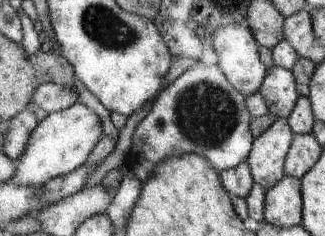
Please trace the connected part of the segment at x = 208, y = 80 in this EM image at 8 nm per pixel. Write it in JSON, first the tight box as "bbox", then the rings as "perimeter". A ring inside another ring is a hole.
{"bbox":[124,61,254,184],"perimeter":[[[199,61],[197,66],[181,74],[161,90],[160,94],[157,94],[151,110],[137,124],[133,132],[132,145],[126,154],[124,164],[127,169],[133,171],[134,177],[138,178],[142,184],[150,177],[154,168],[166,158],[185,153],[206,158],[217,172],[233,168],[248,159],[254,141],[250,129],[251,119],[252,116],[246,107],[245,96],[231,86],[223,71],[217,65]]]}

